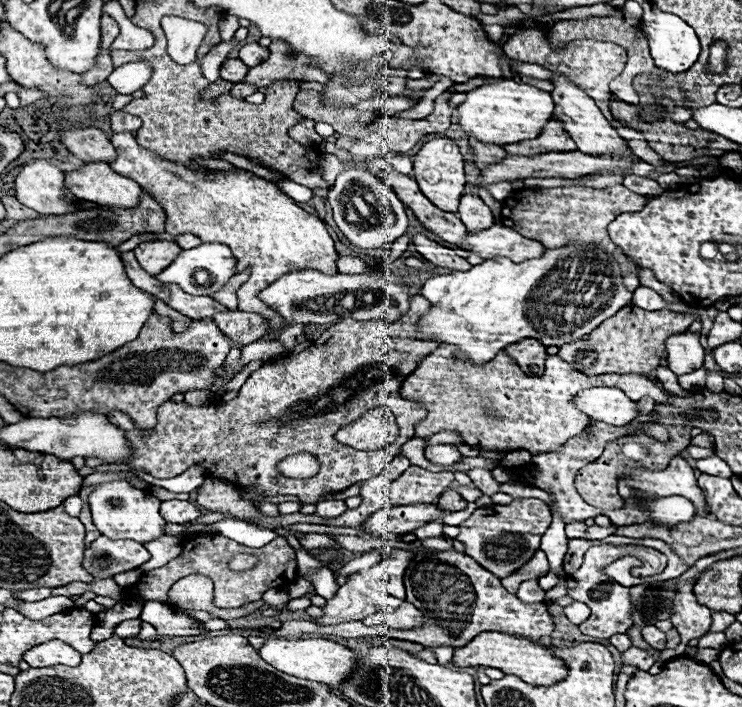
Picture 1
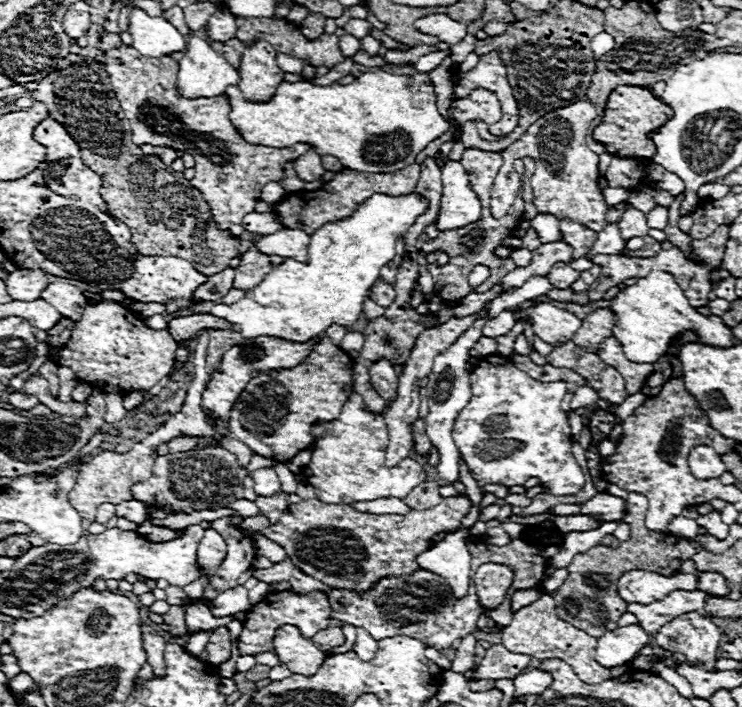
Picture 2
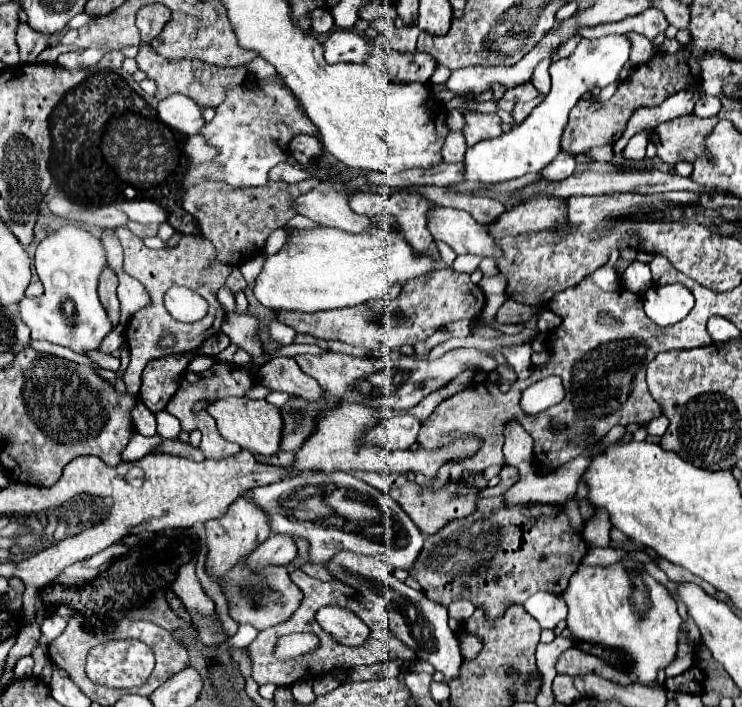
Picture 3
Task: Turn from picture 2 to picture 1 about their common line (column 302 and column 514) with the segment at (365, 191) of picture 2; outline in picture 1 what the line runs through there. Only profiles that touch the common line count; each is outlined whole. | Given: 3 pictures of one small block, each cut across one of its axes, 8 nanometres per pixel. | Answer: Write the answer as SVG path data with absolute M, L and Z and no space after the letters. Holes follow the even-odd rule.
M566 186L566 188L522 188L514 190L502 202L502 224L516 230L526 238L534 238L542 242L546 248L558 248L568 244L570 240L586 242L586 244L600 244L610 250L610 256L618 258L622 266L622 276L630 292L634 292L638 282L638 266L630 260L608 236L608 224L624 214L624 212L638 212L646 204L646 196L640 196L626 186L612 186L612 188L588 188L588 186Z

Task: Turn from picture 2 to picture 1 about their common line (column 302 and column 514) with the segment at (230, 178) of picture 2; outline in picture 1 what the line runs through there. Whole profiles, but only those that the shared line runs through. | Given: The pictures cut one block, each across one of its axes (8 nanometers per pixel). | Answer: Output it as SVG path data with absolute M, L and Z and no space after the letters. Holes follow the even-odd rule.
M550 120L542 134L534 140L524 140L518 144L504 146L508 154L522 154L522 156L534 156L534 154L544 154L544 152L574 152L576 144L572 138L566 134L562 122Z

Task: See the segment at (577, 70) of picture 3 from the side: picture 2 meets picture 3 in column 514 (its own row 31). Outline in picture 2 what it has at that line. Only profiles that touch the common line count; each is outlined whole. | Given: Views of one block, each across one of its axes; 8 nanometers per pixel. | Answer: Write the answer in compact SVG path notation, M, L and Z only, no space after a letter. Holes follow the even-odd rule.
M132 8L128 16L128 34L132 34L134 48L152 58L160 58L186 48L184 36L164 18L150 16L142 8Z

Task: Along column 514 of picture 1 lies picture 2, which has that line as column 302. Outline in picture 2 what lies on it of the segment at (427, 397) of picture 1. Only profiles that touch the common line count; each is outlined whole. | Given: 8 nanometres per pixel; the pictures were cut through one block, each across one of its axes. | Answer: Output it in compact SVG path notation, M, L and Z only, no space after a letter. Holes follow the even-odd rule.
M322 334L322 342L318 342L318 346L314 346L314 350L306 358L306 362L302 362L300 366L296 366L292 370L280 368L280 370L262 372L250 380L250 384L240 392L238 400L234 402L234 406L230 410L228 430L230 430L232 438L236 438L238 442L244 442L258 456L274 458L278 462L288 462L290 458L294 458L300 450L304 450L314 440L312 424L330 422L340 416L342 404L352 394L352 366L354 366L352 358L342 348L334 346Z

